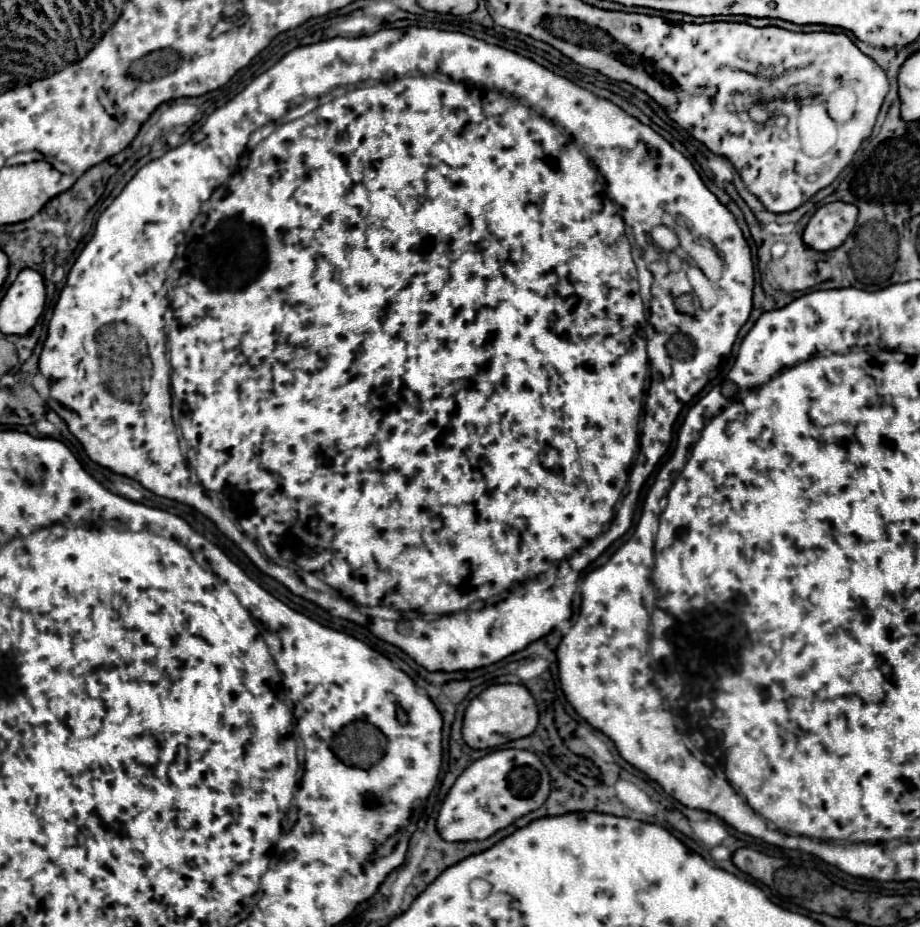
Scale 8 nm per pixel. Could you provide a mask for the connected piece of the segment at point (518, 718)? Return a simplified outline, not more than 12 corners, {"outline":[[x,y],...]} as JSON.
{"outline":[[491,685],[469,703],[463,739],[491,749],[531,735],[535,699]]}

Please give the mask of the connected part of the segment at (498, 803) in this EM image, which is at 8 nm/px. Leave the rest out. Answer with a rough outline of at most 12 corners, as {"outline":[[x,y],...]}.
{"outline":[[497,749],[441,805],[445,841],[487,839],[539,809],[549,773],[535,753]]}

